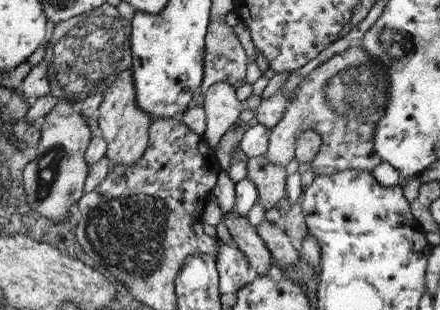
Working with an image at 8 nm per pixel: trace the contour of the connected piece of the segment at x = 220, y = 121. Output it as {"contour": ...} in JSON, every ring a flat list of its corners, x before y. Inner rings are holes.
{"contour":[[218,82,207,87,204,92,201,107,206,116,206,127,201,135,210,147,217,146,221,136,236,122,242,110,235,90,226,82]]}

